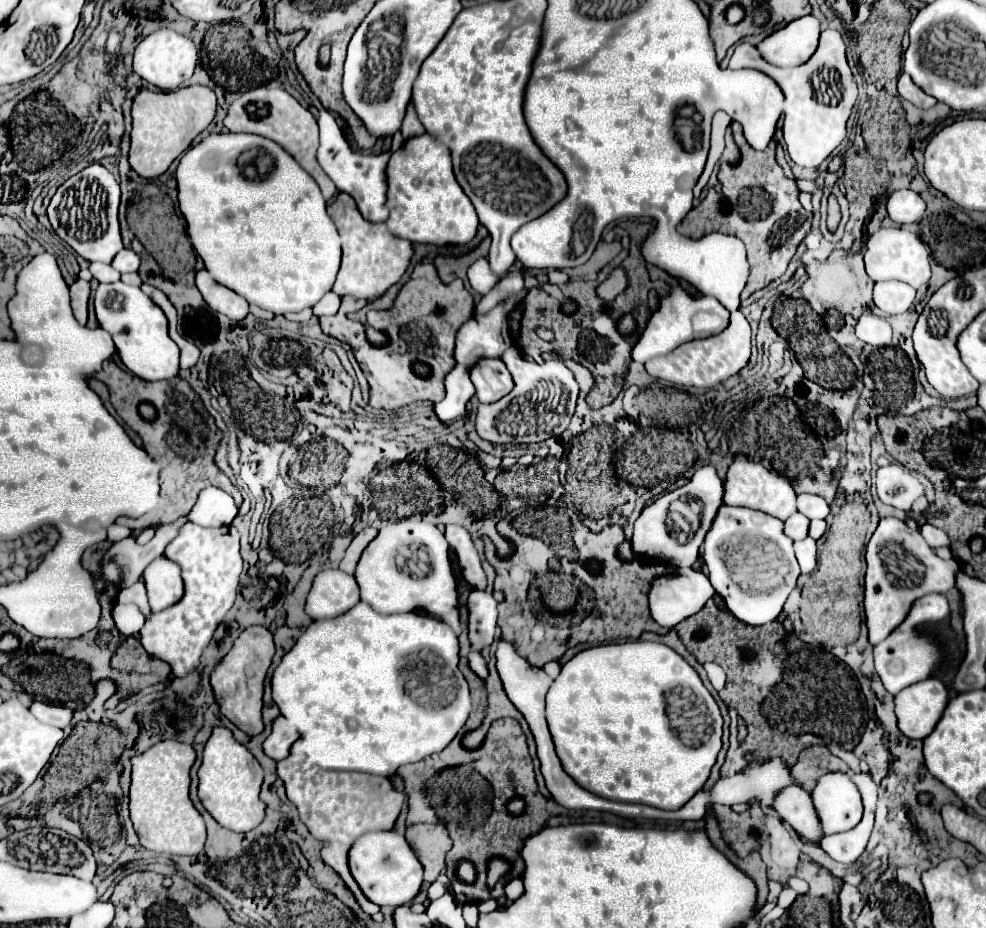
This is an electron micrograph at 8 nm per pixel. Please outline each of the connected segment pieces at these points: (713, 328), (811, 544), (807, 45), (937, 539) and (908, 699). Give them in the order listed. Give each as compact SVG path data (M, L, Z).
M672 285L670 293L660 297L658 311L650 317L650 321L646 325L646 331L642 331L638 343L634 345L632 359L638 361L638 363L646 363L652 357L660 357L660 355L666 355L666 353L674 351L674 347L682 345L686 341L716 335L716 333L720 333L728 327L728 319L730 319L730 313L728 313L726 307L720 305L718 299L706 297L706 295L692 297L680 285Z
M812 537L796 541L794 551L796 551L796 559L800 563L802 573L812 573L818 565L818 561L816 561L816 541Z
M806 15L790 21L780 31L774 31L756 45L762 59L776 67L796 67L810 59L818 47L820 23L816 17Z
M926 523L926 525L922 525L920 531L922 531L922 537L926 539L926 543L930 547L948 547L948 535L942 529Z
M930 677L920 683L914 683L912 687L904 687L894 697L894 705L896 705L896 717L898 717L900 731L910 739L924 739L926 735L930 735L934 731L936 723L942 717L944 707L948 705L948 689L944 687L944 683L940 679Z

